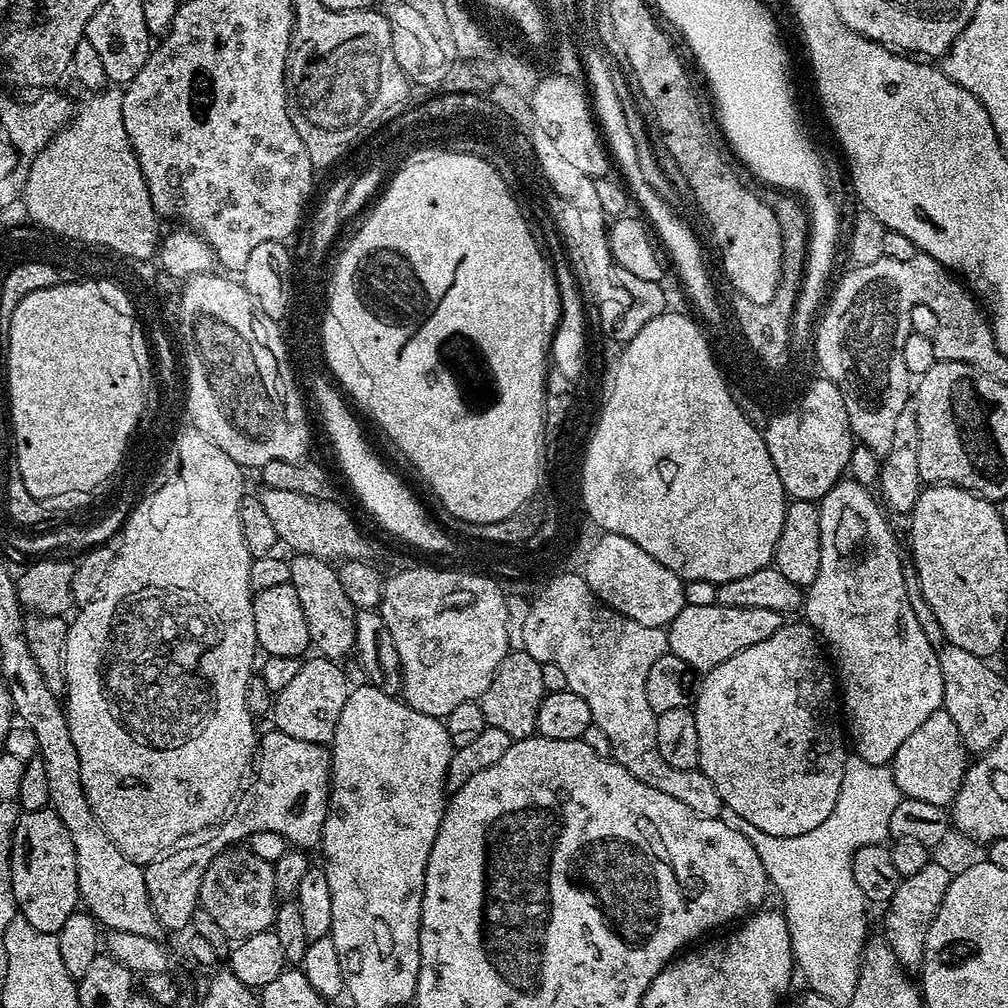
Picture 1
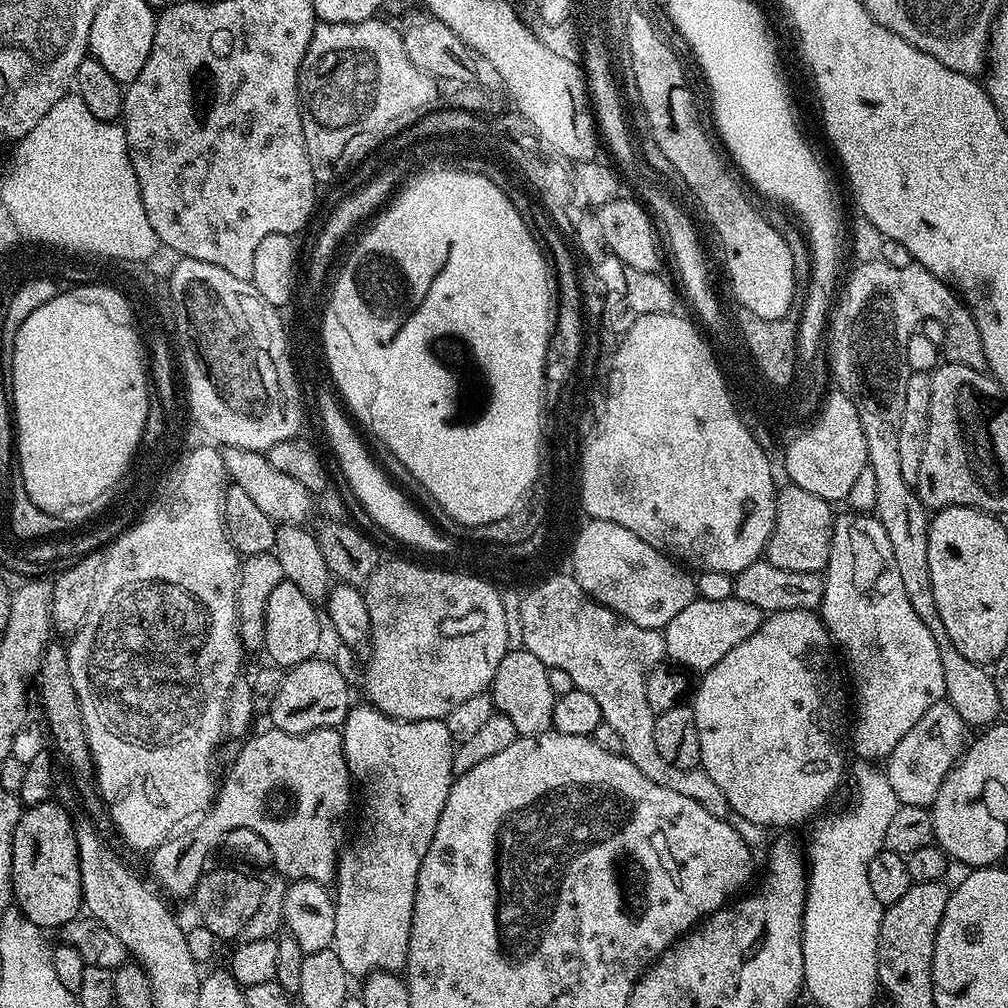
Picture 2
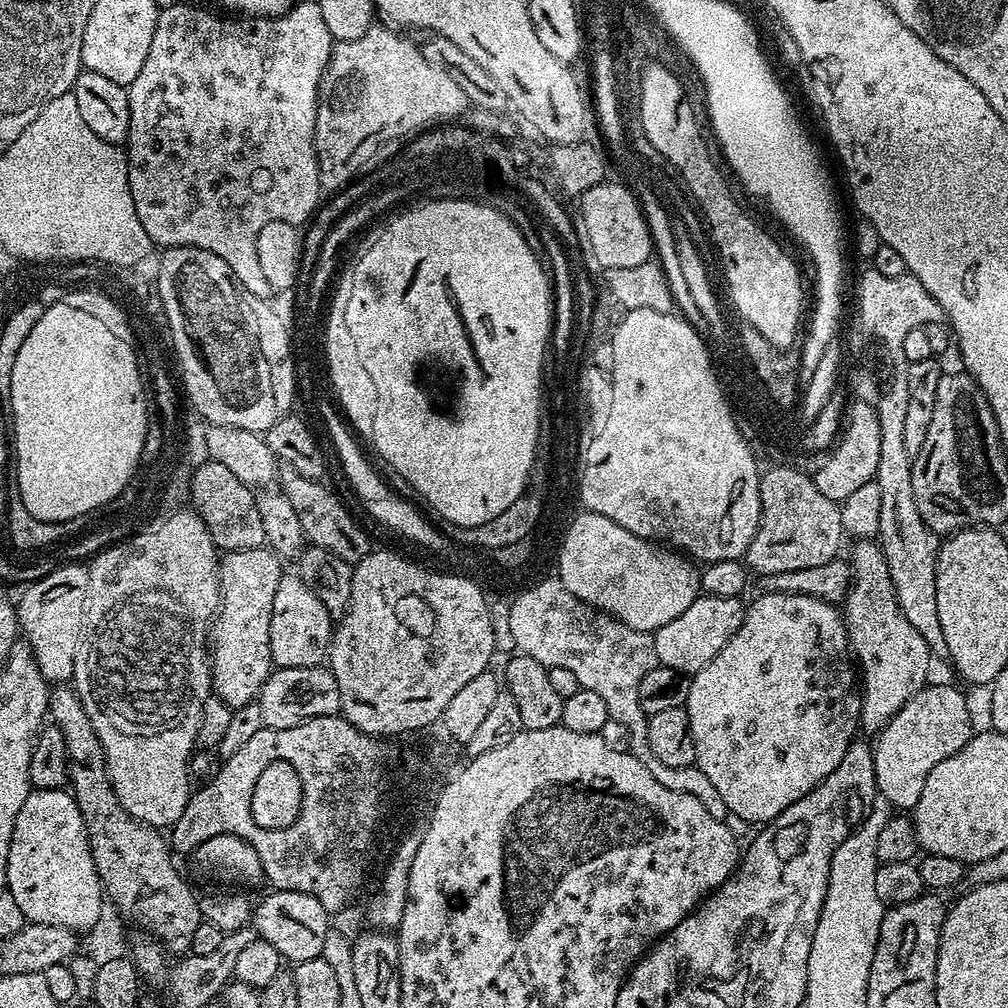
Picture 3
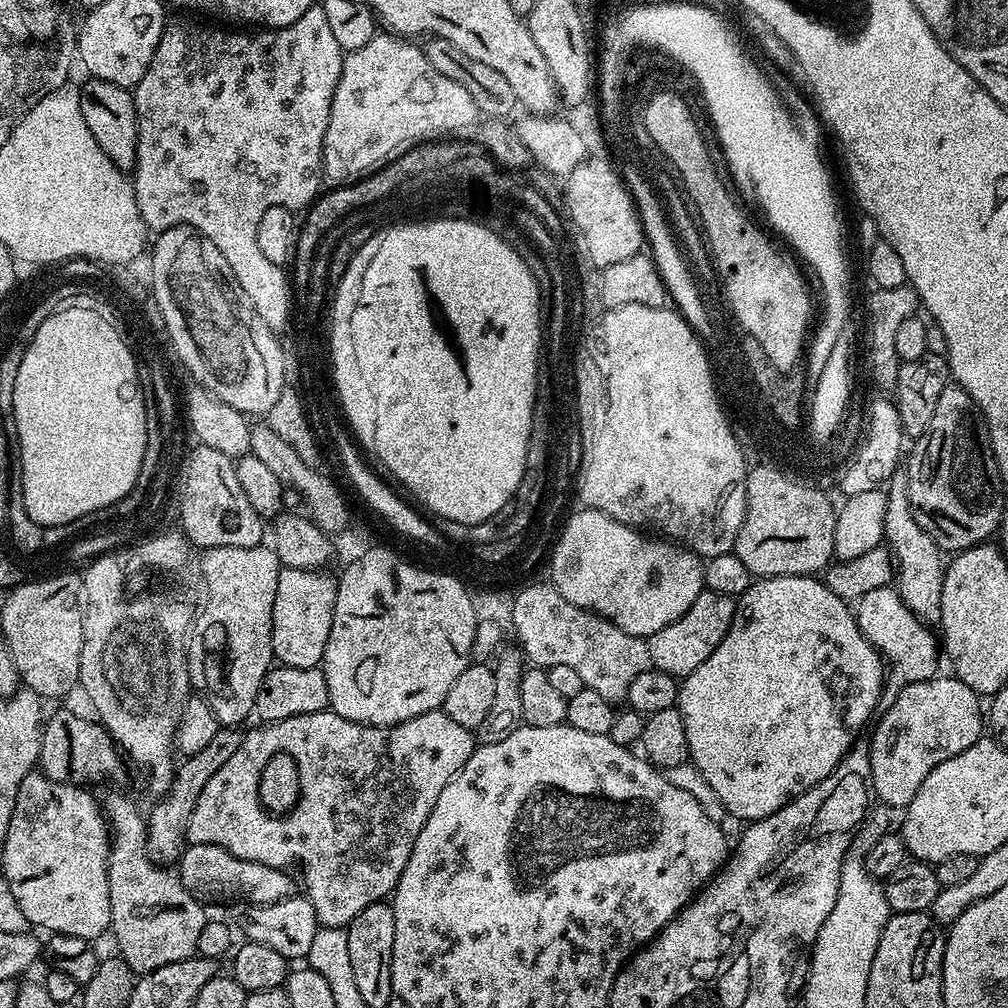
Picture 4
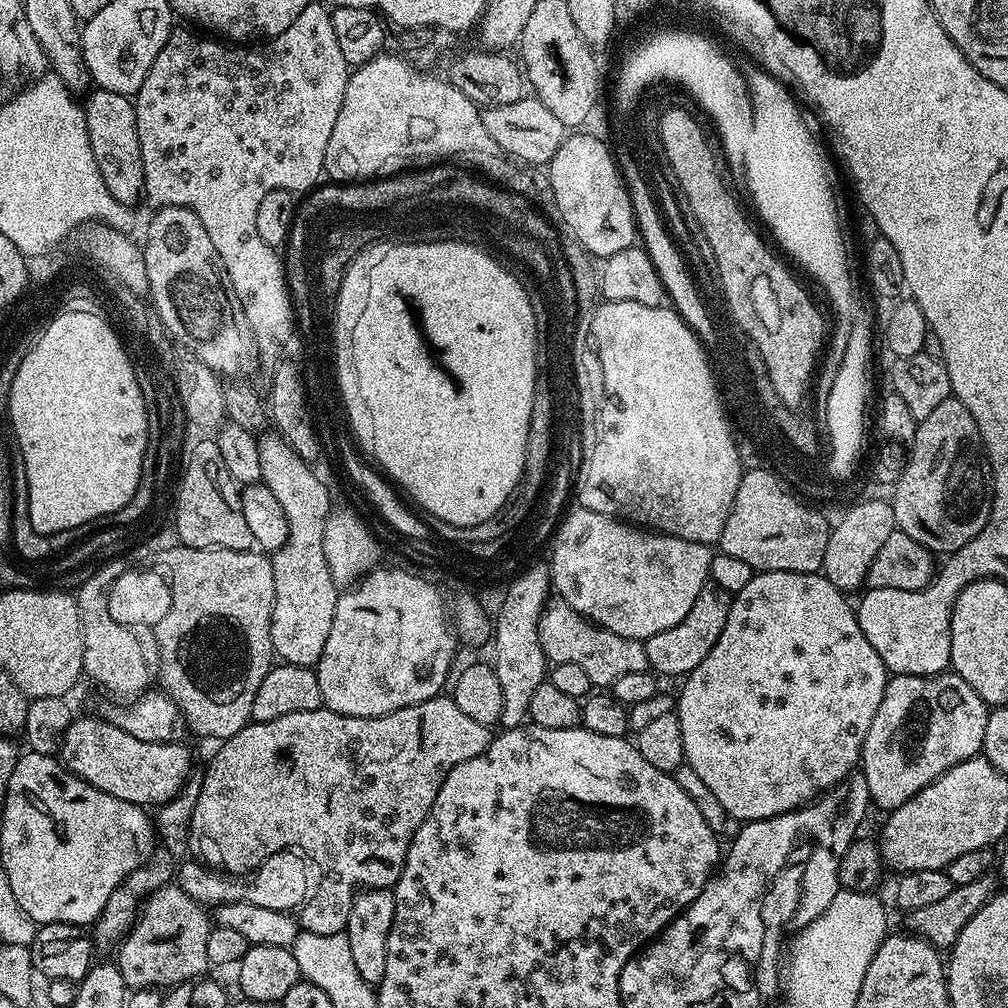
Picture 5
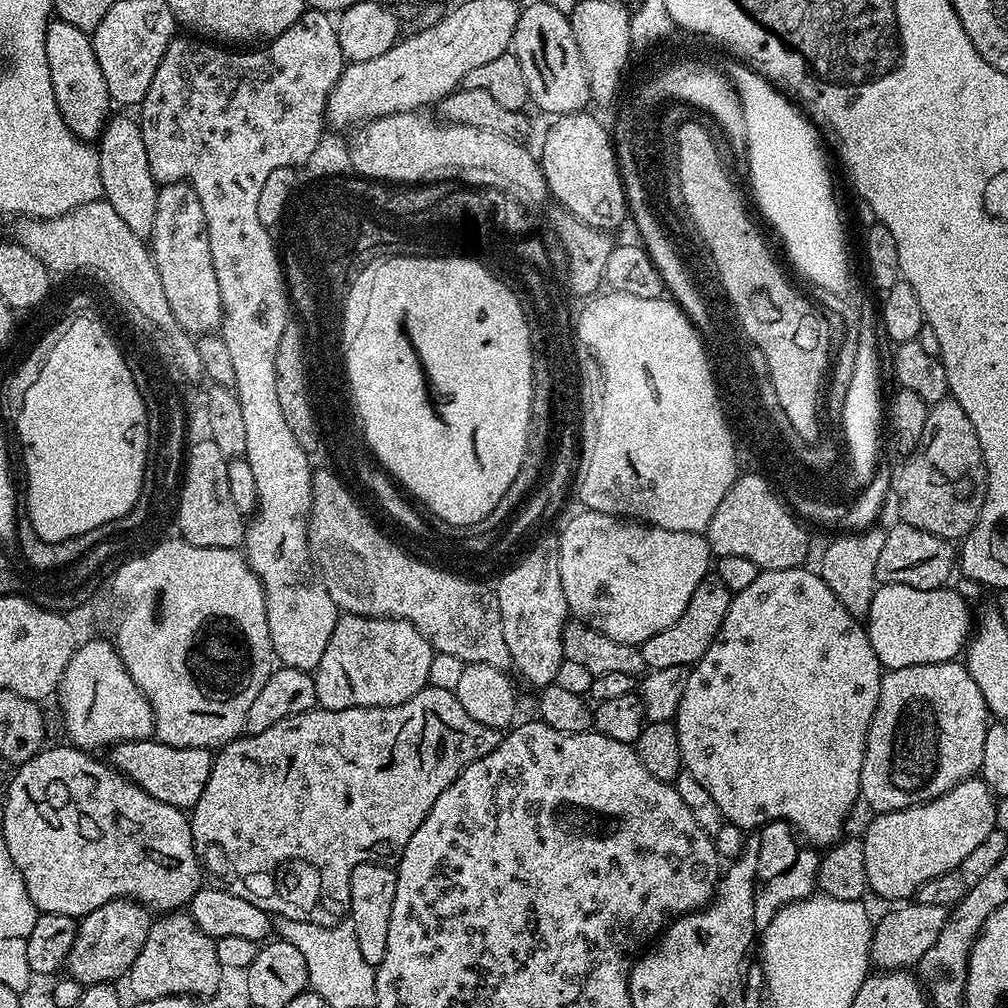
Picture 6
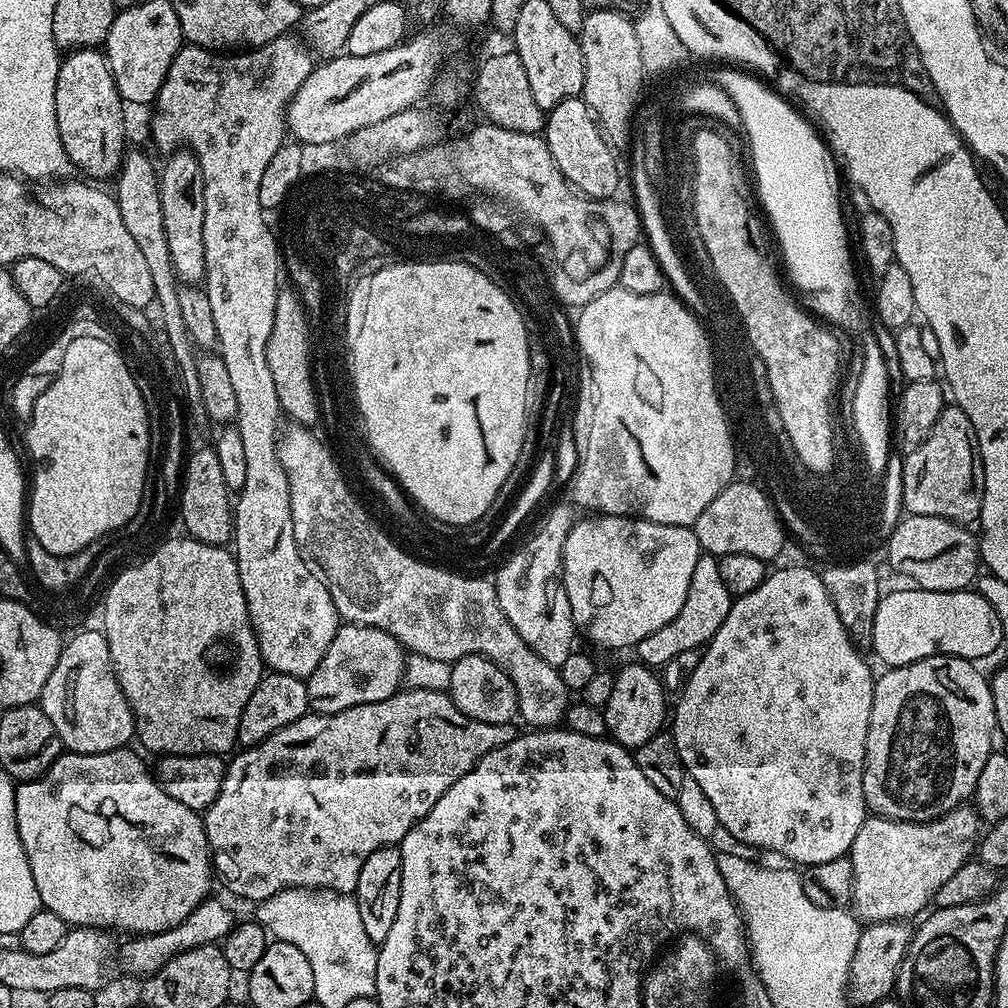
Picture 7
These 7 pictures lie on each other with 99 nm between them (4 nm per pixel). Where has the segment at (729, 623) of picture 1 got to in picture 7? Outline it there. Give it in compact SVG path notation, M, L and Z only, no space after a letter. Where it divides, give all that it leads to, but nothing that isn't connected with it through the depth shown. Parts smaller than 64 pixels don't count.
M701 555L698 566L694 566L694 578L690 578L690 590L686 590L686 602L682 602L682 610L662 630L654 630L634 649L635 659L641 664L647 664L653 670L663 669L678 654L695 648L703 649L709 640L718 634L718 626L726 622L726 614L730 614L730 606L734 597L726 590L726 582L722 582L720 561L715 556Z

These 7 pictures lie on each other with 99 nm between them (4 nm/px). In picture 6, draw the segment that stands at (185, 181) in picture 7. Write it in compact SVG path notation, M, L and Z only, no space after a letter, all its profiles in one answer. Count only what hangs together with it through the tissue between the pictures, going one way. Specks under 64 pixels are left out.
M165 184L160 188L150 251L158 278L162 278L162 290L166 290L170 310L176 308L176 272L180 272L182 304L190 304L190 312L206 312L206 326L210 326L210 334L215 333L224 318L222 294L218 288L218 274L214 272L214 258L210 258L206 214L202 214L202 202L198 202L198 194L191 184Z

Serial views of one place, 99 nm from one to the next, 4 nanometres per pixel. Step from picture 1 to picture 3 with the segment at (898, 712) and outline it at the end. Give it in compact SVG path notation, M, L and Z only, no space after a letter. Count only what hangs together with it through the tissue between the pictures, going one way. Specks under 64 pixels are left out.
M864 538L852 548L850 567L852 569L852 582L848 585L848 594L842 605L844 624L848 627L848 642L852 650L855 663L858 665L858 676L861 684L860 725L861 731L867 735L877 735L893 718L894 714L914 694L923 689L929 681L928 671L932 668L934 657L928 649L926 638L910 626L902 614L896 601L896 591L890 578L890 570L886 566L886 558L879 543Z

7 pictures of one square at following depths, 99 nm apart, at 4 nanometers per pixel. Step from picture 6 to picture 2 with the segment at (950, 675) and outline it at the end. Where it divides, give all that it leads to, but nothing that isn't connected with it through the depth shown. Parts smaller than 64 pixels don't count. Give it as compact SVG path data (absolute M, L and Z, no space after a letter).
M947 702L936 703L907 730L886 759L888 781L901 804L928 808L934 802L946 774L961 759L966 748L964 719Z

